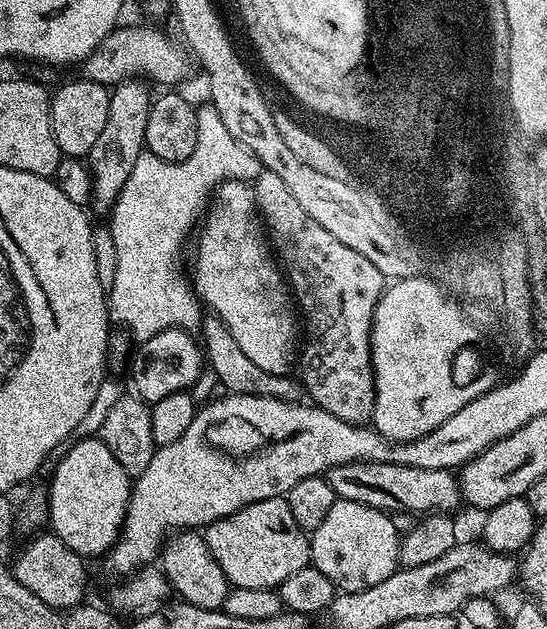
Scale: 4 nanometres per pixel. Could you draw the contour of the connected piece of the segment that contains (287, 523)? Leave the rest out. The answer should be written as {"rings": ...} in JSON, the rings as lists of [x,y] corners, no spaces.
{"rings":[[[284,497],[250,503],[242,507],[242,511],[234,511],[234,515],[226,515],[207,526],[203,534],[214,559],[218,559],[218,567],[222,567],[229,586],[232,587],[276,589],[282,579],[294,575],[294,571],[302,571],[302,567],[310,561],[309,534],[302,527],[298,527],[298,523],[294,523],[294,515],[290,515],[290,507]]]}

